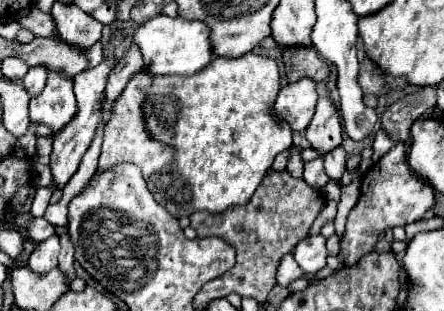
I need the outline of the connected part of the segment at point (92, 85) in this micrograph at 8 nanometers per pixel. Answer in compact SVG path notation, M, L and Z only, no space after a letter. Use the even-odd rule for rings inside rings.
M105 57L97 67L81 71L73 77L75 81L75 97L77 97L77 113L75 119L71 119L71 123L67 123L55 137L53 137L53 153L51 153L51 173L53 179L59 187L63 187L71 175L77 171L87 147L91 145L91 139L95 137L95 131L101 123L101 115L103 115L103 95L105 95L105 87L107 87L107 79L111 73L111 67L117 65L115 57Z

